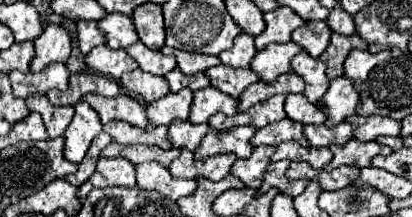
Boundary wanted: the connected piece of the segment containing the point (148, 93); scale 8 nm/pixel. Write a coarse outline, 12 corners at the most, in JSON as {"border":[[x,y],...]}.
{"border":[[140,69],[124,73],[120,83],[146,103],[168,93],[162,75]]}

